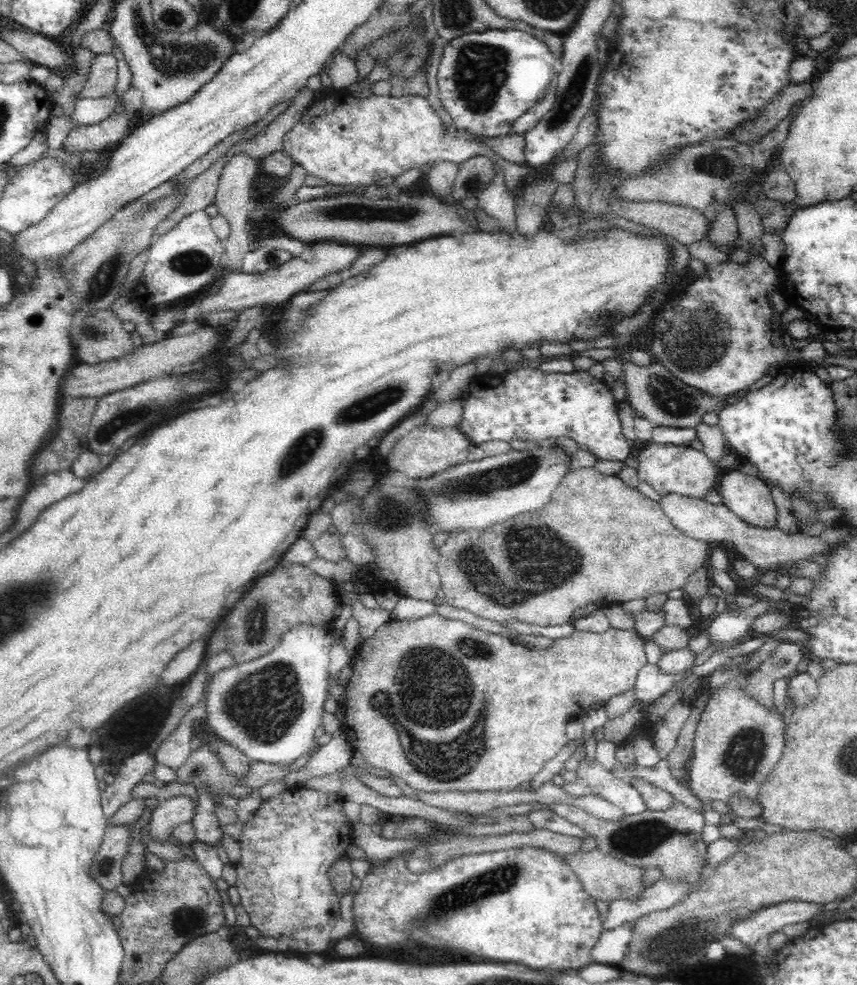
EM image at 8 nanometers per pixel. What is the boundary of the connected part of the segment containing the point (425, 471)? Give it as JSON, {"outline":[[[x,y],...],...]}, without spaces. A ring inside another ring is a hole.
{"outline":[[[416,428],[406,438],[402,438],[388,455],[388,466],[391,470],[404,472],[409,479],[421,479],[436,475],[450,467],[468,461],[468,447],[470,438],[458,428],[444,428],[444,430],[430,430],[430,428]]]}

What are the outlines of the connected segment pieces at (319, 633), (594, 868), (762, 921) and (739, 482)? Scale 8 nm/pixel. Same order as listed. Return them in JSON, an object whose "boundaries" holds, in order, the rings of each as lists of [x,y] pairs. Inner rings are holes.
{"boundaries":[[[[296,626],[264,656],[211,674],[206,682],[203,700],[212,732],[251,761],[288,765],[304,756],[314,744],[314,732],[325,712],[324,702],[331,679],[328,673],[329,652],[333,644],[332,629],[326,631],[324,627]]],[[[597,848],[588,852],[574,853],[573,855],[561,855],[561,860],[564,860],[570,868],[573,868],[573,871],[581,879],[582,888],[597,900],[609,902],[616,899],[632,899],[632,901],[635,901],[641,897],[641,892],[647,889],[640,883],[642,872],[646,868],[626,864],[619,860],[617,856],[614,858],[609,854],[602,854]]],[[[788,901],[754,912],[752,916],[736,921],[729,930],[730,936],[741,940],[747,948],[754,949],[768,934],[783,931],[786,924],[806,922],[824,912],[824,905],[813,902]]],[[[732,469],[718,483],[719,495],[742,522],[758,528],[777,527],[777,508],[768,486],[755,476]]]]}

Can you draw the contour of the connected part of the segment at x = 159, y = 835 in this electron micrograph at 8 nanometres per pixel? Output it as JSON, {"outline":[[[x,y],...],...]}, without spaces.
{"outline":[[[177,795],[170,800],[161,802],[152,811],[149,822],[150,837],[160,843],[169,842],[173,837],[172,828],[183,822],[191,822],[197,814],[197,806],[196,798],[192,800],[184,795]]]}

